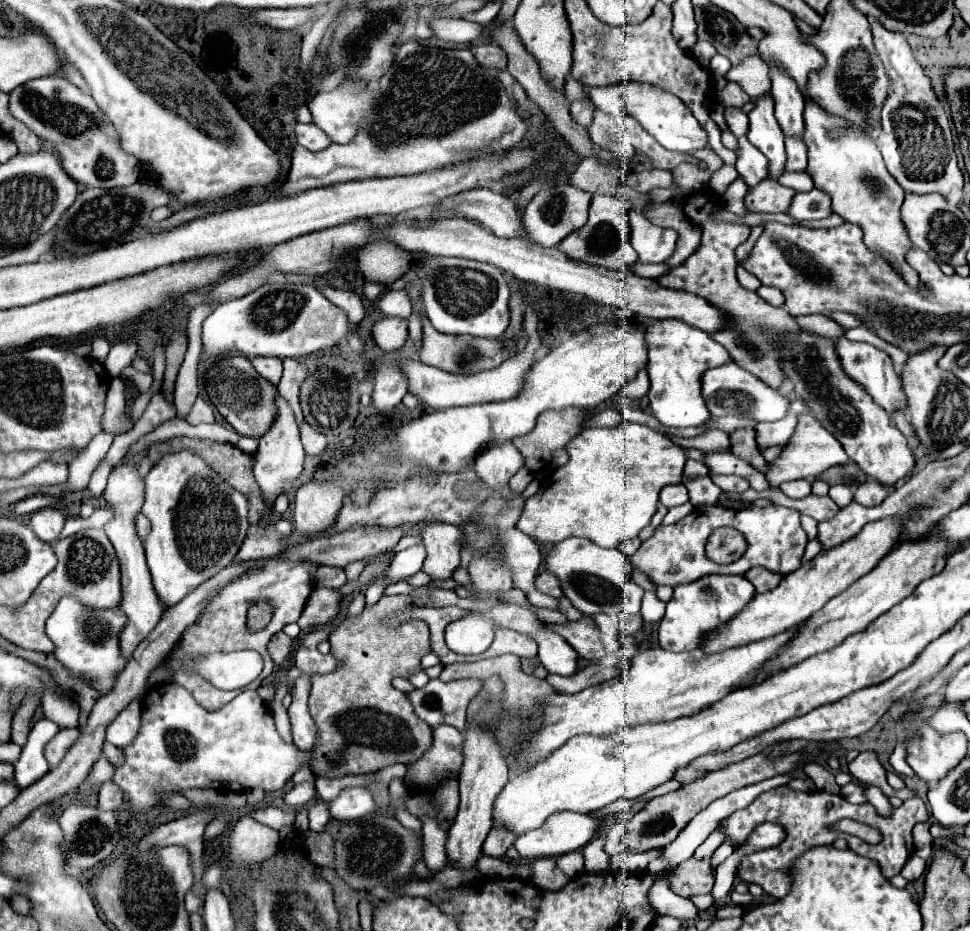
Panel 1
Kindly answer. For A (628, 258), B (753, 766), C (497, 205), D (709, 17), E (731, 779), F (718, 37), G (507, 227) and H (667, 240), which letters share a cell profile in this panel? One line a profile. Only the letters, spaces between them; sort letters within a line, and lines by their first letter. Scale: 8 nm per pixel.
A
B E
C G
D F
H

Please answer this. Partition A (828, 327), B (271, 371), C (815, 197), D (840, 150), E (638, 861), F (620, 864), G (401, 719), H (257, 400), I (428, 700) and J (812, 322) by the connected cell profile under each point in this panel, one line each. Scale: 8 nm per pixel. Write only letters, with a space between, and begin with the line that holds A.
A J
B
C
D
E F
G
H
I

